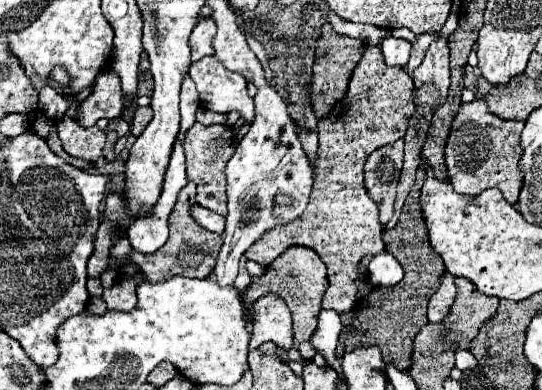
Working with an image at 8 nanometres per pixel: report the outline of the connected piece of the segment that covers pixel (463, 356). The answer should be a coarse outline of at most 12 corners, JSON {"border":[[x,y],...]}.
{"border":[[457,351],[455,367],[459,371],[475,367],[471,351]]}

